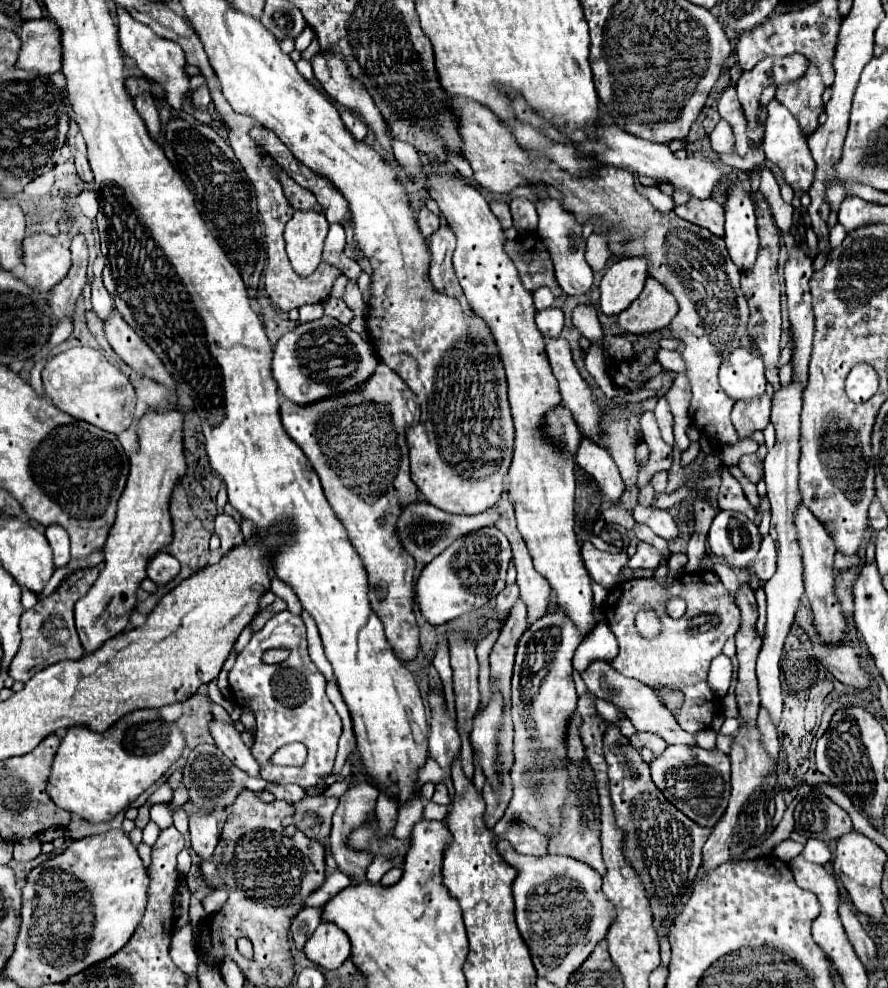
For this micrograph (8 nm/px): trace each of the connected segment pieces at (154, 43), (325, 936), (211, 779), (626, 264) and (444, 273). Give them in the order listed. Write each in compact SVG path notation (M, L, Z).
M117 6L117 18L119 18L119 44L121 44L123 54L131 58L149 80L161 80L161 84L165 84L167 102L175 110L181 110L181 98L189 90L189 76L183 72L185 56L183 56L181 46L175 44L173 40L157 36L147 24L137 22L123 6Z
M321 922L305 944L305 956L325 970L339 968L351 954L349 936L333 922Z
M199 744L191 750L187 764L183 768L183 784L189 788L189 800L197 806L201 812L213 812L217 806L227 806L233 802L233 796L237 796L237 790L249 788L253 792L261 792L269 786L263 778L251 778L245 776L237 766L229 764L221 750L215 744Z
M623 258L605 270L599 284L599 310L605 316L615 316L623 312L631 300L637 298L645 284L645 260Z
M439 228L429 238L429 252L431 252L431 264L429 264L429 280L433 288L449 298L461 298L463 290L459 286L459 280L453 270L453 256L455 250L455 236L451 228Z

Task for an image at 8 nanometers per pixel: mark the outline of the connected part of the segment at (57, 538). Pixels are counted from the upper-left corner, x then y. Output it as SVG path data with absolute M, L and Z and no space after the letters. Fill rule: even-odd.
M49 526L47 532L47 542L51 544L51 550L53 550L53 562L55 562L55 568L63 568L69 564L71 556L69 556L69 536L67 532L61 528L61 526Z

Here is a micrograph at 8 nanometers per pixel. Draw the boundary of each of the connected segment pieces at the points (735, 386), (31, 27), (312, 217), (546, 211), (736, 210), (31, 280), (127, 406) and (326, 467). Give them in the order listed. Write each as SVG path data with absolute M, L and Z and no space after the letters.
M737 348L719 368L719 384L733 400L753 400L765 394L765 368L757 354Z
M29 20L21 26L21 52L17 68L39 74L61 70L61 38L59 28L51 20Z
M295 210L285 226L285 246L297 274L309 276L321 262L323 242L329 230L325 214L315 210Z
M543 196L541 202L537 204L537 212L539 212L537 234L551 254L551 260L555 266L555 278L557 278L559 286L569 296L587 294L591 284L593 284L593 270L585 262L585 256L583 256L585 254L585 242L581 238L581 226L573 220L573 216L569 216L569 212L565 212L561 208L561 204L557 204L557 200L551 200L547 196Z
M733 186L727 194L723 240L727 242L731 260L737 264L737 268L747 272L757 260L759 236L753 200L741 186Z
M31 234L23 240L25 284L45 294L59 284L71 268L69 250L49 234Z
M77 346L49 358L43 368L43 386L47 398L51 398L61 412L77 420L85 420L111 434L119 434L131 424L135 390L129 378L119 368L111 366L99 350Z
M379 362L375 372L357 388L345 394L329 396L305 406L283 402L281 404L281 422L289 438L303 450L315 468L327 502L331 504L335 516L347 528L349 540L361 556L367 576L369 576L369 600L375 614L381 618L387 634L387 642L393 646L395 654L401 660L413 660L419 650L419 628L413 614L413 556L401 546L397 536L397 518L401 516L405 504L417 502L417 486L409 478L409 446L407 446L407 428L415 422L415 416L407 408L407 400L417 396L407 388L397 372L387 368L385 362Z

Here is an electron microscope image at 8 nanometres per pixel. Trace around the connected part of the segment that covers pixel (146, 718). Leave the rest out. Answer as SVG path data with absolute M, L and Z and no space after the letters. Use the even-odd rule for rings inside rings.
M135 710L103 734L73 726L67 730L55 754L47 780L47 794L59 808L77 814L83 820L113 820L165 774L181 756L183 746L181 730L175 724L159 720L157 710Z

